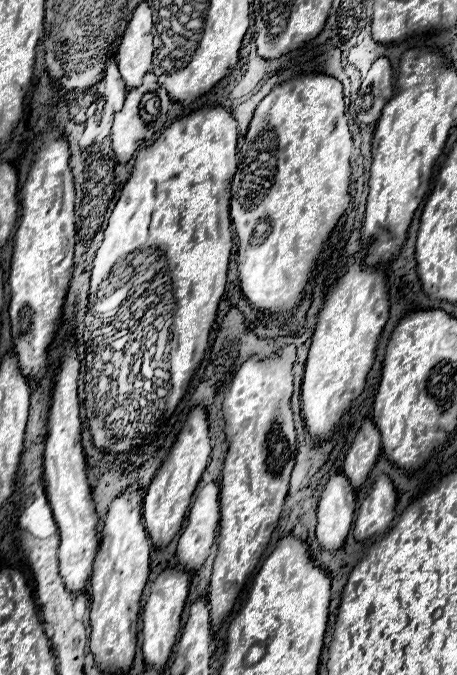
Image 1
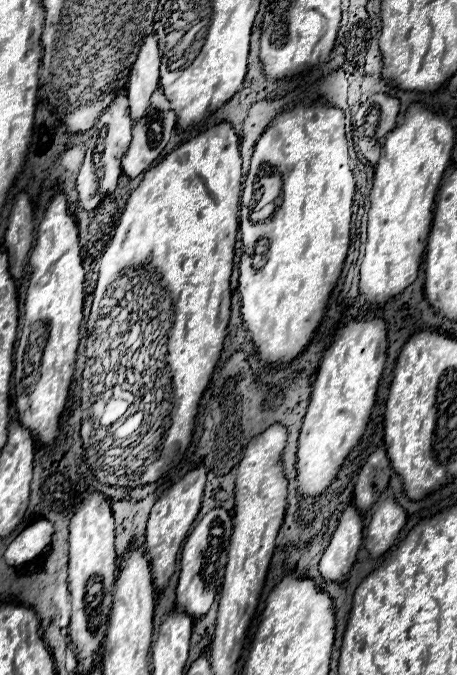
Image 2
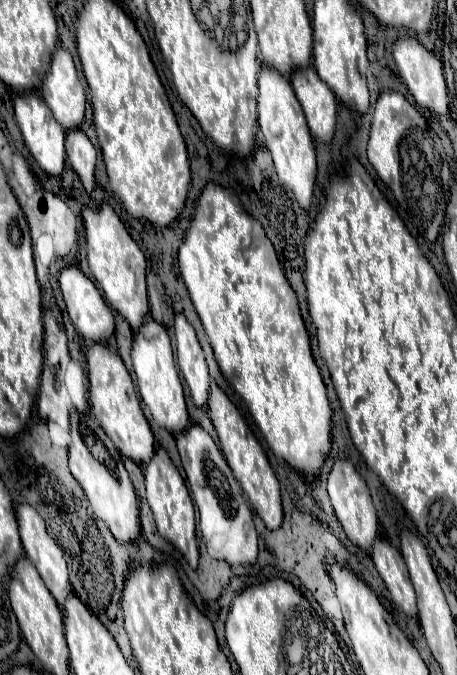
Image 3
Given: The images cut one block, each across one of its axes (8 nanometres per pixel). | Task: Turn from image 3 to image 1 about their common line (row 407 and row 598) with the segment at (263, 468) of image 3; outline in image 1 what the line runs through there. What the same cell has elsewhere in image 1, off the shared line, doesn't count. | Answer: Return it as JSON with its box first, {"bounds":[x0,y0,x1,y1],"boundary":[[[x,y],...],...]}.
{"bounds":[208,344,296,632],"boundary":[[[292,344],[282,346],[266,360],[250,356],[234,374],[222,400],[228,454],[220,480],[222,516],[218,524],[218,552],[208,588],[212,632],[216,632],[232,612],[236,596],[244,588],[248,574],[256,568],[270,534],[276,528],[288,494],[288,480],[296,456],[296,430],[290,410],[294,360],[296,348]]]}

